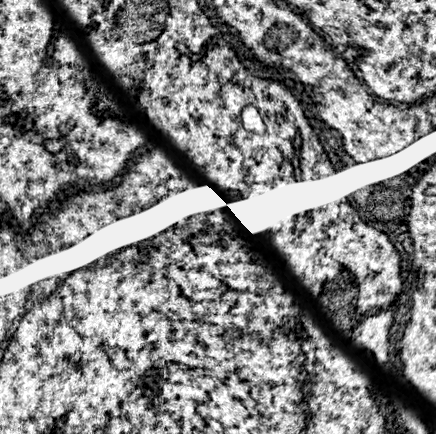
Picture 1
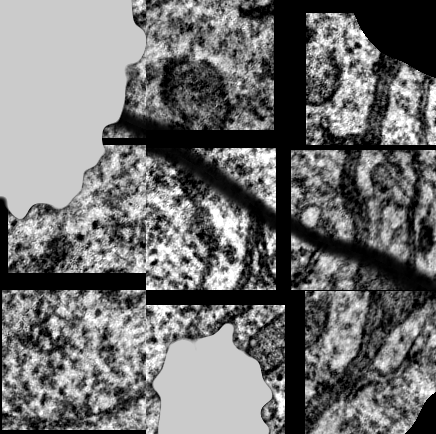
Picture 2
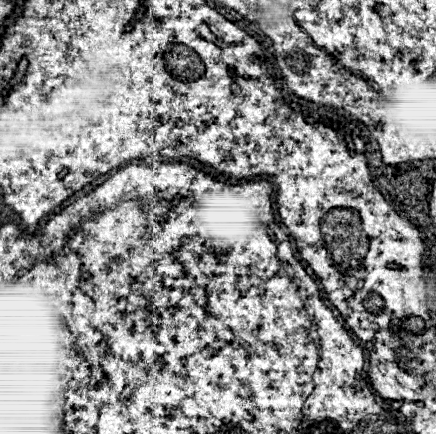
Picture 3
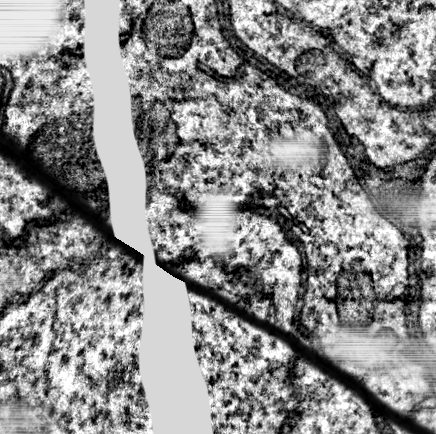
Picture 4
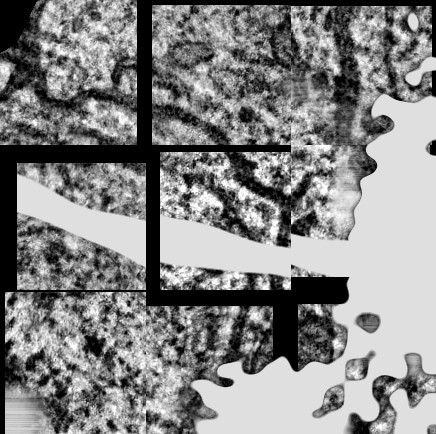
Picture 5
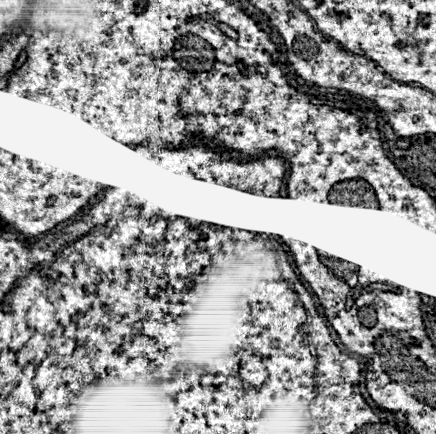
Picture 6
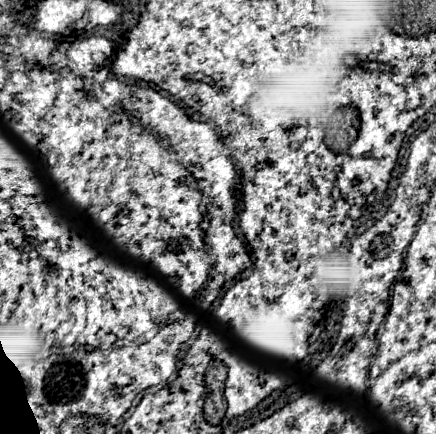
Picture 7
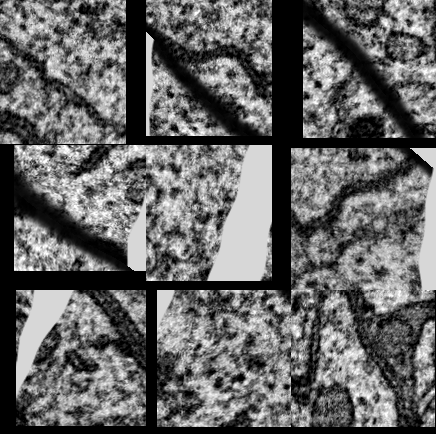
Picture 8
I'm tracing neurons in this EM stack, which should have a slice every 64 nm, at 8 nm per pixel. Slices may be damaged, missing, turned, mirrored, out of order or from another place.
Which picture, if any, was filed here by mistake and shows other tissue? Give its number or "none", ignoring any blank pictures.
none

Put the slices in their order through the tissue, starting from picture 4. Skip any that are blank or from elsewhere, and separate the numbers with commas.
4, 1, 2, 8, 5, 7, 3, 6

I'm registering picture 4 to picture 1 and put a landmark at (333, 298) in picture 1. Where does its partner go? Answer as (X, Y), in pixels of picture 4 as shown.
(351, 273)

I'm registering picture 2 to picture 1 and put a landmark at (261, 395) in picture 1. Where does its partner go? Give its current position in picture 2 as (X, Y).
(127, 338)

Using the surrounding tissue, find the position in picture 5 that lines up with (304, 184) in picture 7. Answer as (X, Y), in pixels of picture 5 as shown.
(286, 112)

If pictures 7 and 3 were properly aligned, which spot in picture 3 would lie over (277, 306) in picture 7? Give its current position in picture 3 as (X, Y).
(310, 171)

